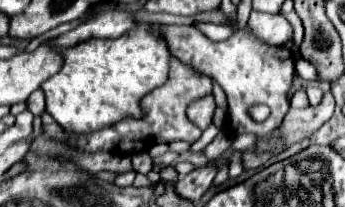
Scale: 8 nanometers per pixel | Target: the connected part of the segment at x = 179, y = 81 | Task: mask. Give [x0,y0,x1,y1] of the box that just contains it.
[69,58,211,154]

